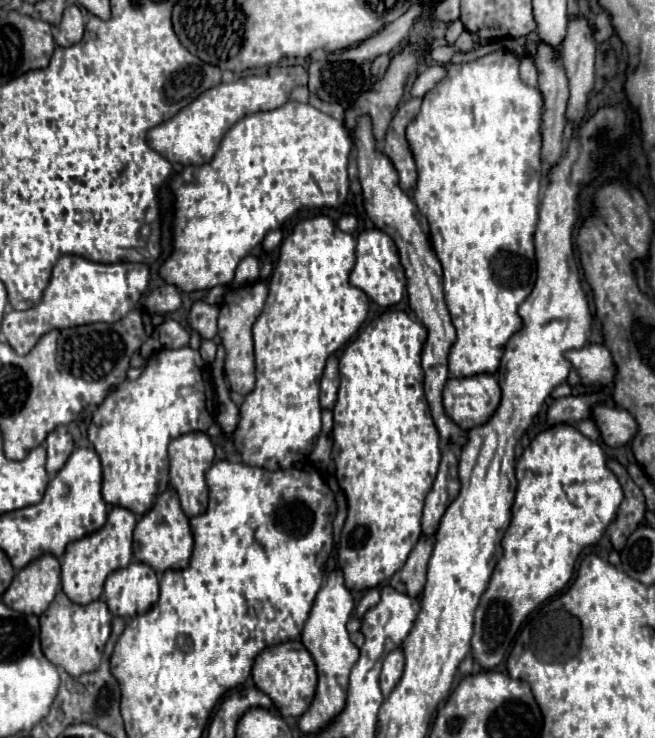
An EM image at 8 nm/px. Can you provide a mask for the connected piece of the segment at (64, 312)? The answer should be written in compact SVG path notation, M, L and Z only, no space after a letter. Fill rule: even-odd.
M62 256L52 272L52 280L44 290L42 302L30 310L4 316L2 334L18 354L28 354L46 332L54 328L74 328L92 322L116 322L124 318L140 300L150 282L148 264L96 264L82 256Z

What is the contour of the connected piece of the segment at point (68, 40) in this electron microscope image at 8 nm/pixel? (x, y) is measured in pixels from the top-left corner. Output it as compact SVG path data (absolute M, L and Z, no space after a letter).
M68 6L64 10L62 22L52 29L52 35L56 45L62 47L72 46L82 40L84 34L84 18L78 6Z

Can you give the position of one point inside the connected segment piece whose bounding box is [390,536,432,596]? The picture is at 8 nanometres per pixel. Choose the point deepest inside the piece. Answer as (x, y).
(410, 579)

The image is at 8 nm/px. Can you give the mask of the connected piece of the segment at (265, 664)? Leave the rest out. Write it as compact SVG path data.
M290 640L290 642L276 644L276 646L262 650L256 656L252 678L254 678L254 684L266 696L270 696L270 700L274 702L274 706L280 710L284 718L302 716L308 710L314 698L314 692L316 692L316 682L318 682L314 658L310 656L310 652L304 648L300 640Z

